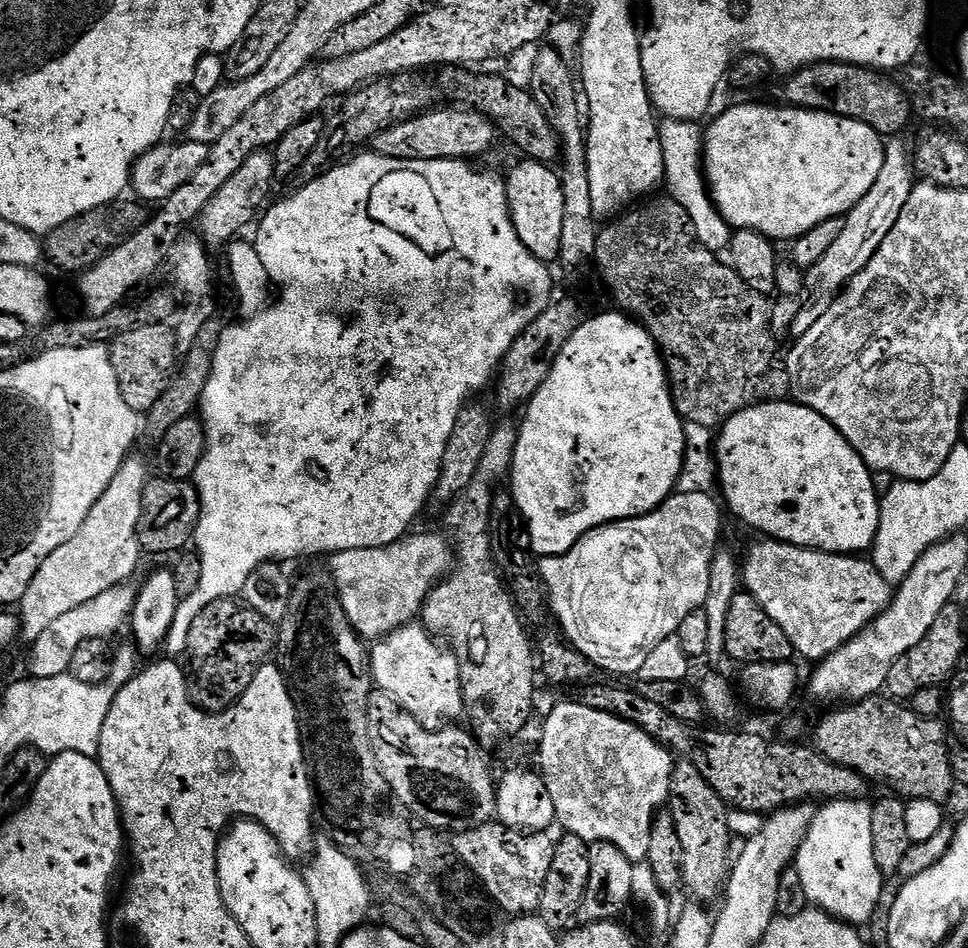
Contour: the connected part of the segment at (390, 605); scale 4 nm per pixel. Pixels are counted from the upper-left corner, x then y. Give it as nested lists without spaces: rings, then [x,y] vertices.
[[[420,532],[417,536],[412,535],[413,534],[405,535],[404,539],[396,540],[394,543],[386,545],[385,548],[363,548],[362,550],[342,550],[341,552],[331,553],[330,560],[332,560],[332,565],[330,565],[330,571],[334,578],[334,582],[336,583],[336,589],[340,595],[342,606],[346,610],[346,618],[350,618],[352,628],[357,636],[363,638],[365,641],[379,642],[383,640],[384,637],[389,636],[391,632],[396,632],[398,629],[407,626],[407,624],[413,623],[413,621],[423,613],[424,603],[429,594],[432,593],[432,589],[453,571],[454,548],[447,539],[444,541],[442,537],[435,536],[432,532]]]

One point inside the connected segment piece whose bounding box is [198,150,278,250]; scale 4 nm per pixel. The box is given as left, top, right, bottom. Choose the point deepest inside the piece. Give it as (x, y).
(238, 202)

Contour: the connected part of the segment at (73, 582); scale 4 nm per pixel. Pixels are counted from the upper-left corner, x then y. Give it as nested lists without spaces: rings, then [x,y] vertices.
[[[136,454],[129,455],[118,474],[114,474],[110,486],[106,486],[102,498],[94,502],[86,522],[78,526],[78,534],[74,534],[70,542],[58,546],[58,550],[42,562],[18,605],[25,641],[36,640],[38,634],[42,634],[50,622],[62,618],[62,614],[70,614],[70,610],[94,602],[98,594],[106,594],[106,590],[131,581],[142,557],[138,526],[142,518],[142,494],[149,479],[147,462],[139,460]]]

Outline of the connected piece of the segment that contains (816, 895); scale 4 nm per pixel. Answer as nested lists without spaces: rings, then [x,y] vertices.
[[[865,799],[834,800],[825,803],[816,811],[810,830],[799,847],[794,861],[794,870],[802,882],[809,905],[825,911],[829,916],[843,920],[853,926],[867,925],[883,901],[882,890],[886,878],[878,869],[874,857],[873,834],[871,833],[872,804]]]

